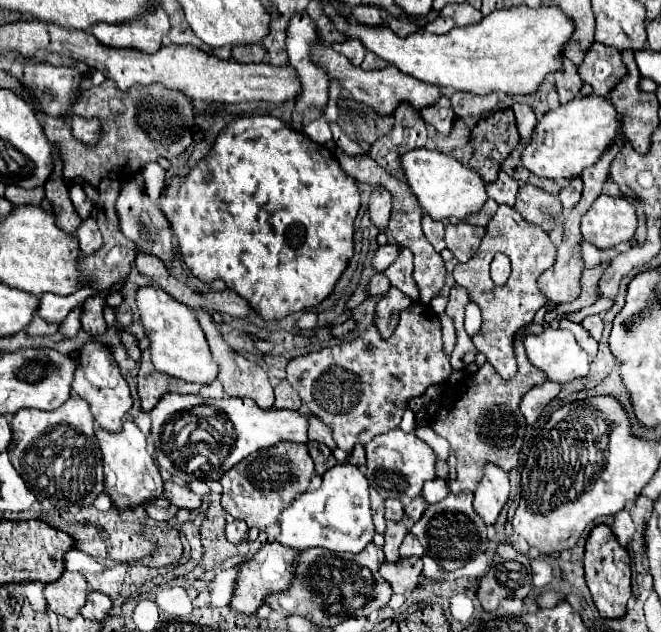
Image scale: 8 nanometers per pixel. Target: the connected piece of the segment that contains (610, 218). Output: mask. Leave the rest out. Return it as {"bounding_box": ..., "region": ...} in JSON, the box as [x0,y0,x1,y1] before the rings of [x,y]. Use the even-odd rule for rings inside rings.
{"bounding_box":[581,193,637,249],"region":[[[601,193],[581,219],[583,239],[599,249],[629,243],[637,227],[635,207],[625,197]]]}

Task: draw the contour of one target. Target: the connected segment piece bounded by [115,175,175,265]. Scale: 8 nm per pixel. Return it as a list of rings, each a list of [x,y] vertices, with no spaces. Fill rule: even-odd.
[[[133,175],[129,179],[125,179],[121,183],[121,191],[117,197],[117,217],[119,217],[119,227],[123,231],[123,235],[133,241],[137,245],[137,251],[147,253],[147,255],[155,255],[159,257],[165,265],[169,265],[175,259],[175,247],[173,247],[173,233],[169,227],[169,221],[165,219],[163,211],[151,203],[145,195],[143,189],[143,179],[141,175]]]

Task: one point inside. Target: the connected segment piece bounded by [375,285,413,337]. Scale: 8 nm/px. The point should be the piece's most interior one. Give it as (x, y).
(387, 312)

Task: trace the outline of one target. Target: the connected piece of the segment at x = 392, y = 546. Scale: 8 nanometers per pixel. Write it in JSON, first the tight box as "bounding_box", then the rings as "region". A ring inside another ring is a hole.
{"bounding_box":[383,521,407,563],"region":[[[387,521],[383,551],[385,551],[385,559],[389,563],[395,563],[399,559],[399,545],[405,535],[407,535],[407,527],[403,521]]]}

